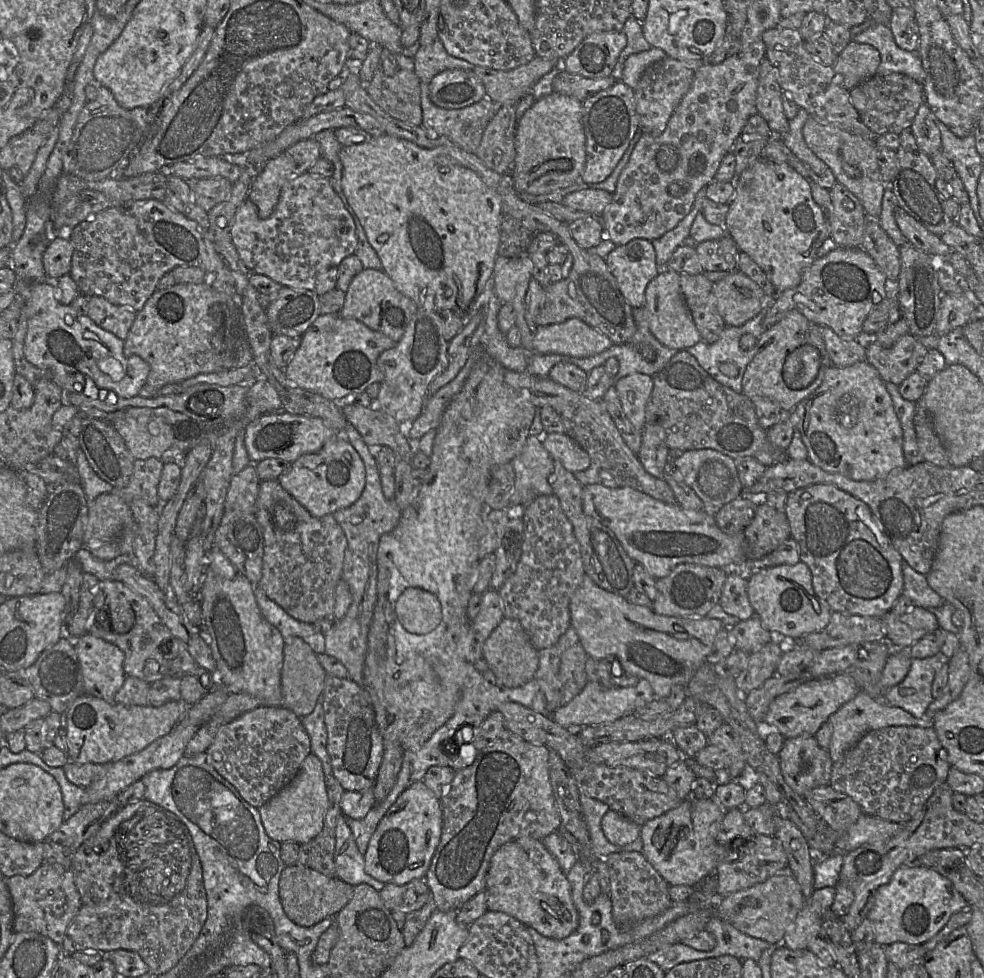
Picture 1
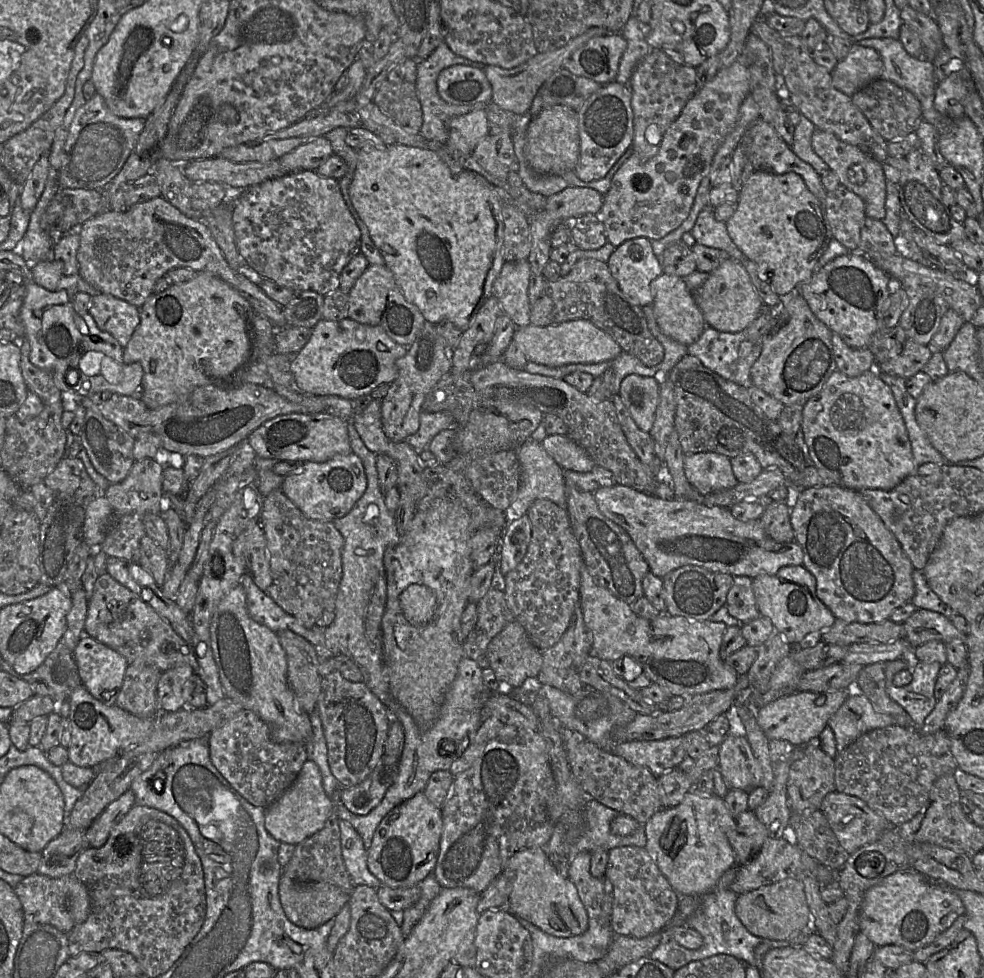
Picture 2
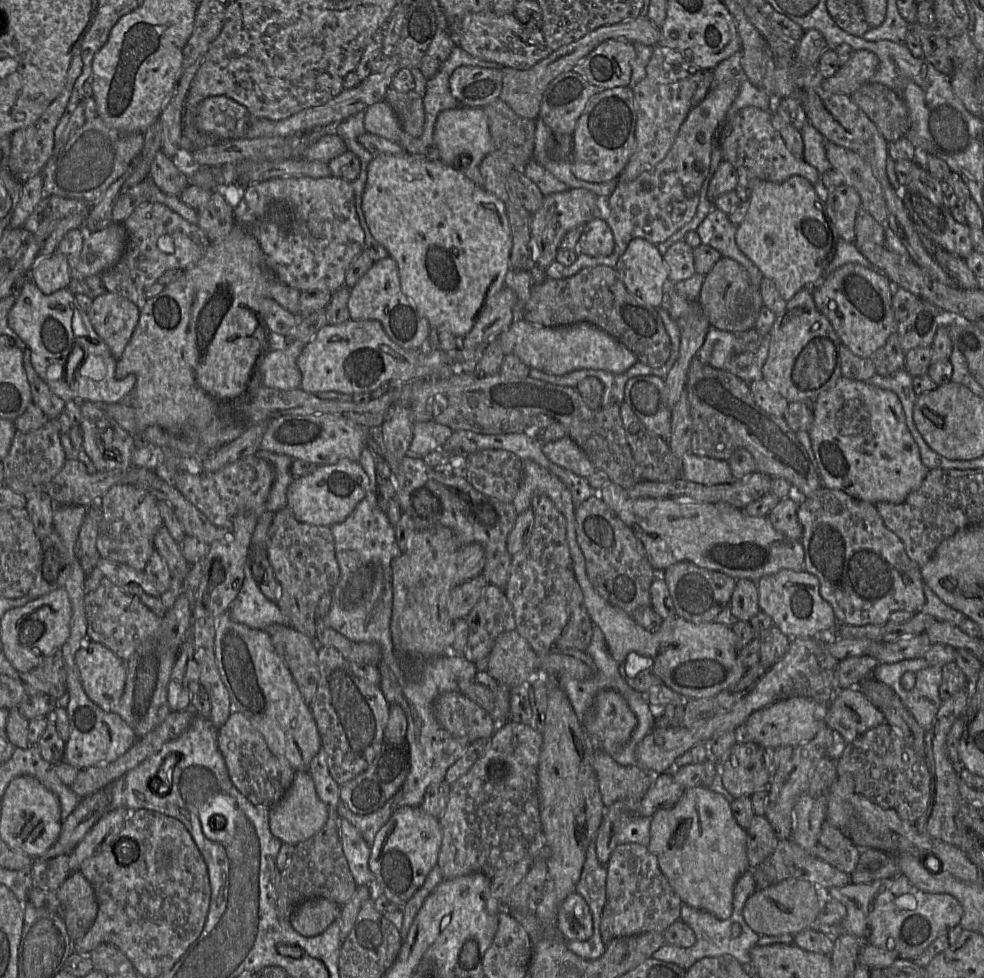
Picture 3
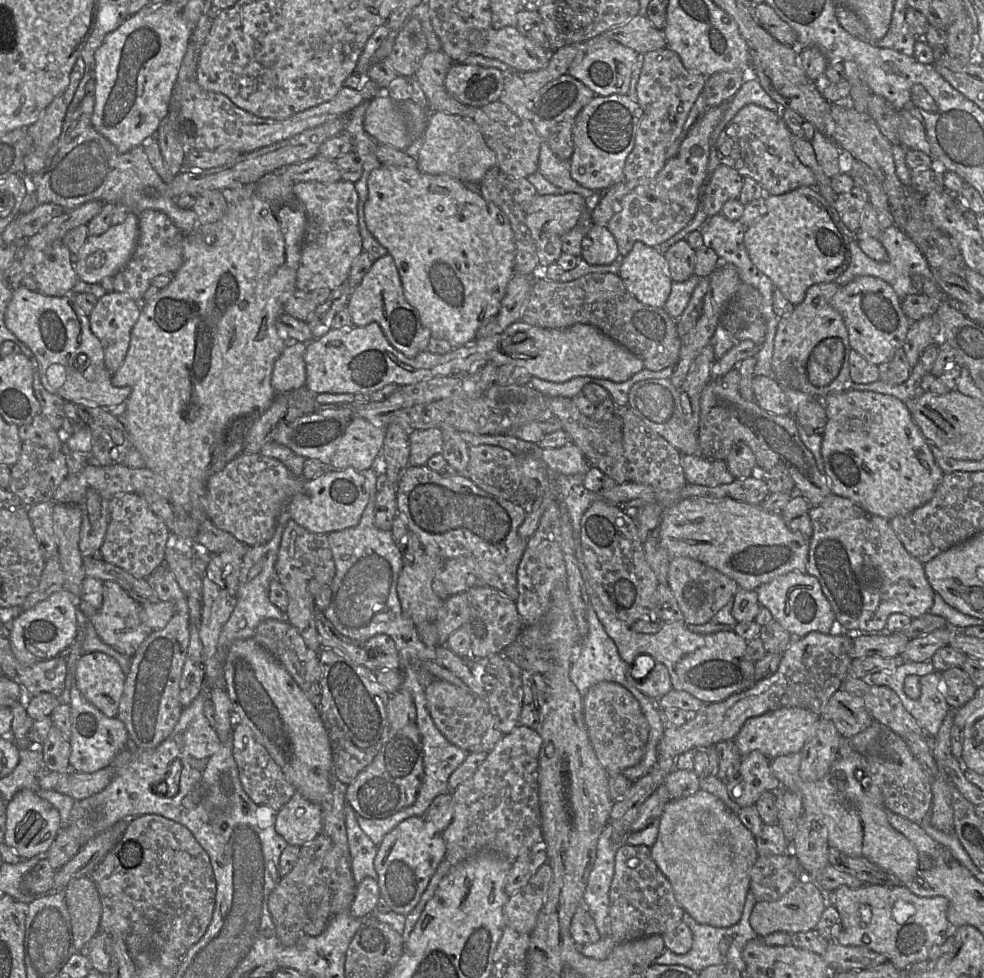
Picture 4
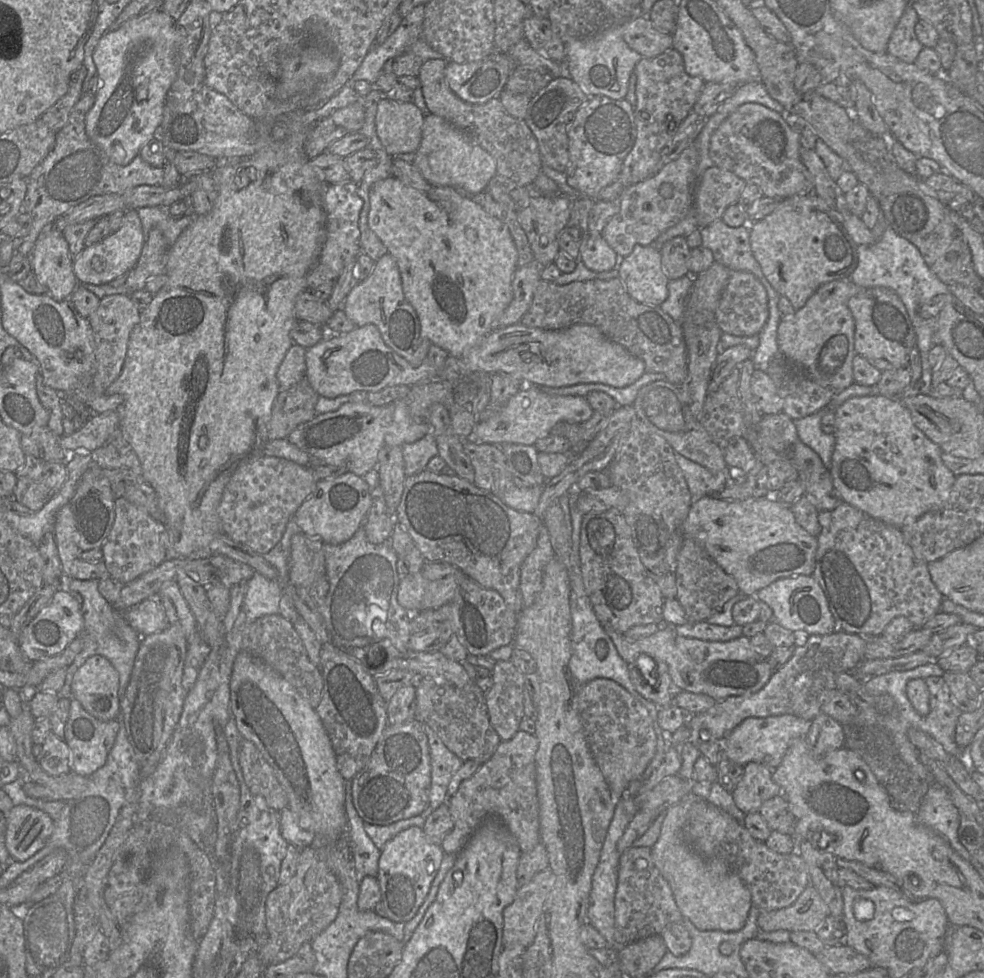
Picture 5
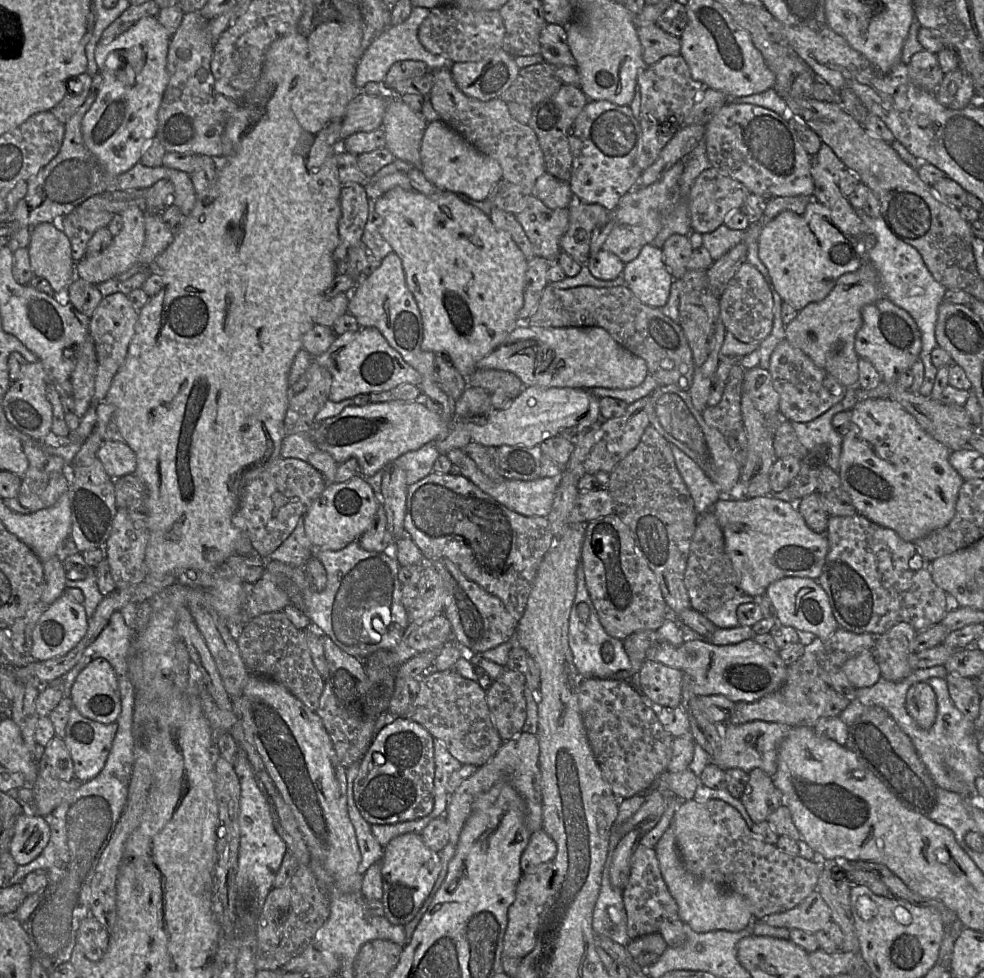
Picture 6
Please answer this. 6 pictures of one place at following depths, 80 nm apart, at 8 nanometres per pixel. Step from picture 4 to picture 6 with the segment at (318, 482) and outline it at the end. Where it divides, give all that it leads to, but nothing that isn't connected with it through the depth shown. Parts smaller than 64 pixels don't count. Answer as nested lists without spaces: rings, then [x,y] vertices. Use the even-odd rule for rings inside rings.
[[[355,476],[346,482],[329,483],[304,515],[306,536],[315,550],[340,550],[354,540],[360,539],[368,530],[377,508],[378,501],[373,489],[363,476]]]

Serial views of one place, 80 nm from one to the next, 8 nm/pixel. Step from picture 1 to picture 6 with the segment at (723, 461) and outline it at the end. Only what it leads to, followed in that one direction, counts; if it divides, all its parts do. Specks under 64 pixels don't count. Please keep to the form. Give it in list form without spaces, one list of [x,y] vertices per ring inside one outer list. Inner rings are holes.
[[[670,443],[677,470],[682,477],[694,502],[698,516],[711,511],[713,505],[722,497],[719,489],[705,472],[677,446]]]

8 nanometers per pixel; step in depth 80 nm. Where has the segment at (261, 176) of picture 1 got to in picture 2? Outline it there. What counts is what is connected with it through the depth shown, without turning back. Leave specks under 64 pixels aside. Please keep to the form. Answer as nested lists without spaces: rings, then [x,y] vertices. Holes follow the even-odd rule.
[[[321,136],[298,146],[277,160],[288,174],[301,170],[316,170],[332,155],[334,154],[330,141]]]

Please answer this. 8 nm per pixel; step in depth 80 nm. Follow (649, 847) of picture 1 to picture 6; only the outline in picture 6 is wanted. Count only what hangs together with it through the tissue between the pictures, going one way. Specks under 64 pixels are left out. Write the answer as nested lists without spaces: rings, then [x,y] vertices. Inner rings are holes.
[[[668,827],[665,830],[654,850],[661,876],[677,904],[678,914],[683,923],[688,924],[697,933],[738,932],[748,925],[752,913],[745,898],[715,882],[691,874],[680,857],[672,828]]]

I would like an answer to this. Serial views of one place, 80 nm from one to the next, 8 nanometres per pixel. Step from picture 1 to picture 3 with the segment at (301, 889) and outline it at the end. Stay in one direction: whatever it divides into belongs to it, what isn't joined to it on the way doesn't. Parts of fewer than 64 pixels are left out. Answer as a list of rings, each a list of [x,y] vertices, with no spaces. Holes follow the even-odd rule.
[[[326,898],[303,901],[293,911],[290,923],[305,937],[321,934],[340,915],[341,906]]]

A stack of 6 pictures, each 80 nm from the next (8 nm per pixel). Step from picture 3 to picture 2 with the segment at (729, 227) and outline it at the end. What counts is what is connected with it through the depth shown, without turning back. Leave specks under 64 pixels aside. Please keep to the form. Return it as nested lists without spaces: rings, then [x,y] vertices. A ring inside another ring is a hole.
[[[711,205],[703,208],[690,231],[696,243],[724,250],[738,262],[748,259],[729,236],[726,223],[715,219],[713,208]]]

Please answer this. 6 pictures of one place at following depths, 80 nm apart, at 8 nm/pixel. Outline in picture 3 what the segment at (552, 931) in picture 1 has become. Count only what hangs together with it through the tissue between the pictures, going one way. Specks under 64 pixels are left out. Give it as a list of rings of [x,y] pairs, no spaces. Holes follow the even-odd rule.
[[[577,892],[567,896],[561,903],[557,927],[567,941],[585,941],[593,935],[591,911]]]

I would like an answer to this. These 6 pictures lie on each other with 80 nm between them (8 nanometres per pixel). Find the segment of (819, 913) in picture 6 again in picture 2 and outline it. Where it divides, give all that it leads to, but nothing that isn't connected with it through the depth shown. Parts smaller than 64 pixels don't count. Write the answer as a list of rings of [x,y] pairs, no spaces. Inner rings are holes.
[[[786,878],[738,895],[735,913],[752,935],[764,940],[790,940],[812,922],[803,883],[797,878]]]

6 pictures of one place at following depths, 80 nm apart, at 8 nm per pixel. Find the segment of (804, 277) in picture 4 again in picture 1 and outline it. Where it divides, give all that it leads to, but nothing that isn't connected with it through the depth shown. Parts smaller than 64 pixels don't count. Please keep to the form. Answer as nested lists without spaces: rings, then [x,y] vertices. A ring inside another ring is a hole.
[[[759,158],[734,181],[735,194],[729,202],[724,227],[740,251],[745,252],[767,275],[777,293],[796,287],[803,271],[817,258],[822,243],[830,237],[825,211],[814,201],[805,178],[786,163]]]

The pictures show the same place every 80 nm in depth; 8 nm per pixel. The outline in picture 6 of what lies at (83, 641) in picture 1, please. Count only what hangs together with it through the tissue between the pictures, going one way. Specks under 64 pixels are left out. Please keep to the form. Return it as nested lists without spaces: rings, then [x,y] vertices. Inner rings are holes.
[[[97,658],[79,673],[71,699],[83,716],[103,724],[117,722],[122,708],[119,683],[107,659]]]

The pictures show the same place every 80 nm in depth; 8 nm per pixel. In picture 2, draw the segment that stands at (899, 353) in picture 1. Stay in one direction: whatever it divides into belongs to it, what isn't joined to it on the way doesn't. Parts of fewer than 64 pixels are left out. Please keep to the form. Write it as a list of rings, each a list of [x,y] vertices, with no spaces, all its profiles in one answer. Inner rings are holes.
[[[907,339],[900,355],[883,363],[876,363],[876,366],[883,373],[907,380],[922,372],[932,354],[929,347]]]

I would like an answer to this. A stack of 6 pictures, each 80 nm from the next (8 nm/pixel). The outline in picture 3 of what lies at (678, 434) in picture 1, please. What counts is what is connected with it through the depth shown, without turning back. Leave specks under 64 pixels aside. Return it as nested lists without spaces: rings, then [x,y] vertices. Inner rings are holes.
[[[694,357],[688,370],[685,389],[692,416],[691,453],[728,460],[737,448],[745,448],[754,458],[756,472],[786,479],[805,497],[823,487],[818,467],[811,462],[795,432],[784,418],[768,414],[755,403],[749,384],[745,381]]]

